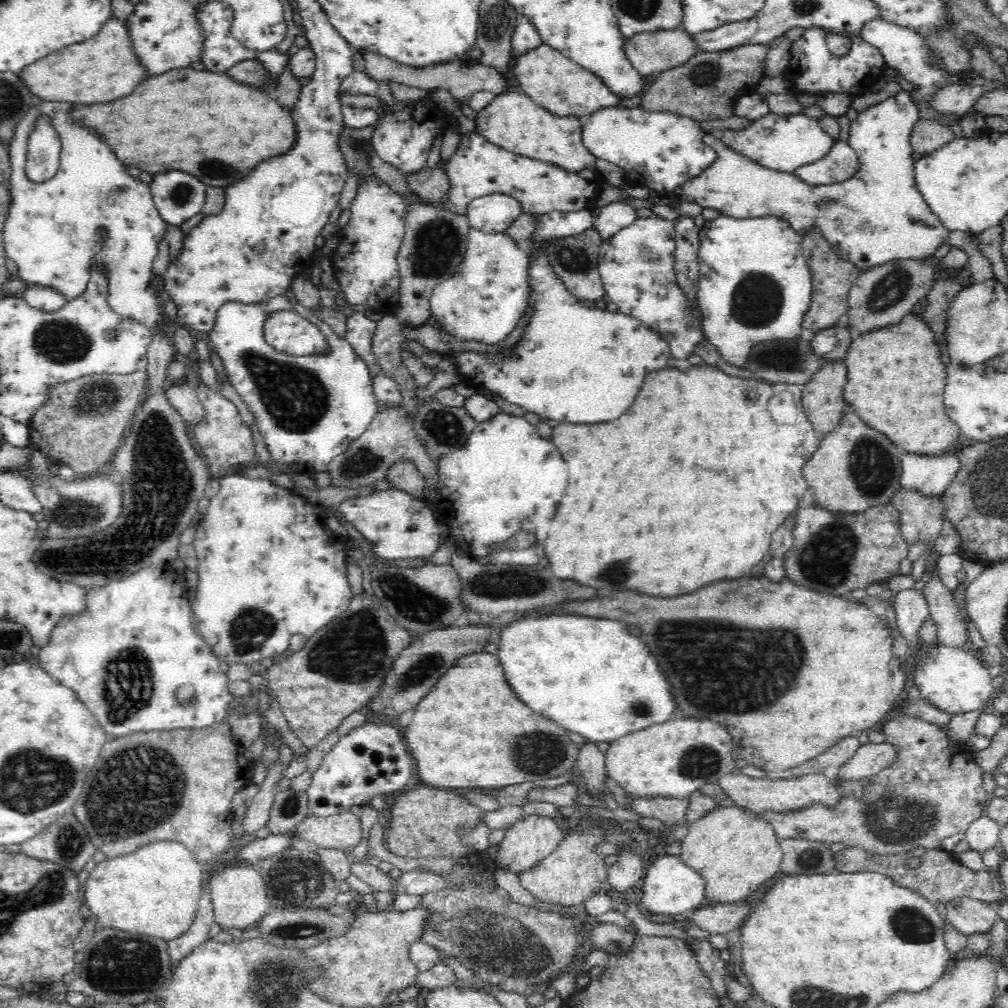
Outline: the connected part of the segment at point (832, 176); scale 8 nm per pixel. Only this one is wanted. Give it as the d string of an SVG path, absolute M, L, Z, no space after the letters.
M836 140L834 148L820 160L797 168L796 175L813 185L836 184L850 180L860 168L857 153L847 141Z

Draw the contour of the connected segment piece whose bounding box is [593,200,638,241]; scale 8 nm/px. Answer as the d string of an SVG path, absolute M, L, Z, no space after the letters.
M620 201L611 202L601 208L601 211L595 216L593 228L599 232L601 240L608 240L621 228L626 228L632 224L638 217L636 208Z

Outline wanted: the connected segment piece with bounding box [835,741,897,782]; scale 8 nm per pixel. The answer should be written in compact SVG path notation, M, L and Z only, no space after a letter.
M886 741L860 745L855 755L838 769L835 776L841 782L870 778L894 762L896 755L897 748Z

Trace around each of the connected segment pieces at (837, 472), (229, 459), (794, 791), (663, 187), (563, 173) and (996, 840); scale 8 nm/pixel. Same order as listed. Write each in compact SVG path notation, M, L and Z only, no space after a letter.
M847 405L840 424L820 438L816 452L803 468L804 478L814 491L814 503L834 512L859 513L871 506L886 504L902 488L898 448L884 434L878 434L874 428L866 426L850 405Z
M203 382L198 386L197 394L204 407L205 418L200 425L190 428L190 438L204 456L213 481L236 470L240 464L255 464L256 454L251 428L242 421L236 406Z
M728 773L721 776L717 783L738 806L759 814L766 811L795 811L812 803L822 803L828 807L835 807L842 797L838 792L838 787L834 785L834 781L828 777L827 773L812 773L778 780L772 780L768 777L752 778L741 773Z
M640 105L630 107L612 106L593 112L583 120L582 142L595 158L608 160L624 170L627 187L641 186L661 195L674 195L676 188L688 180L700 176L714 160L716 151L704 144L704 131L700 123L690 117L672 112L650 112Z
M476 130L461 135L458 150L448 160L445 171L449 178L450 192L442 203L447 210L459 215L467 214L467 206L472 200L494 193L516 197L522 205L522 212L536 216L552 211L589 211L596 205L603 183L594 167L580 172L567 171L556 164L517 155L492 144Z
M983 814L970 824L965 833L965 841L970 845L970 851L976 851L981 855L987 850L1000 848L1000 833L1000 825Z

